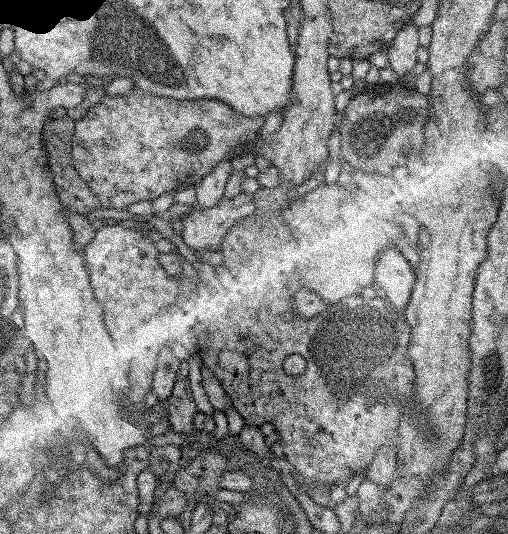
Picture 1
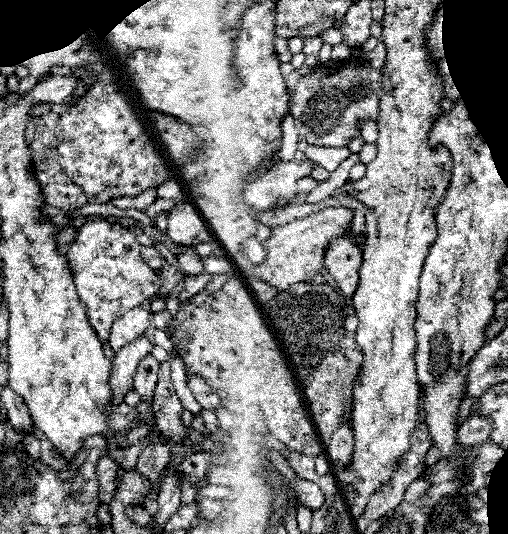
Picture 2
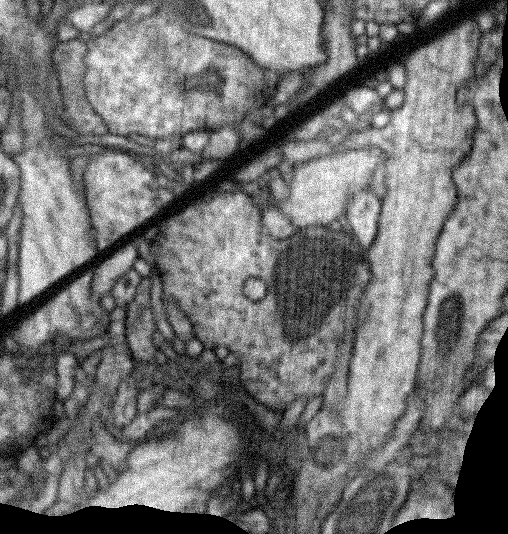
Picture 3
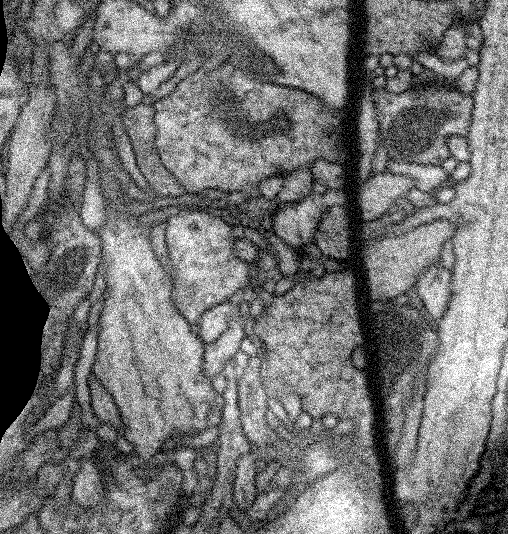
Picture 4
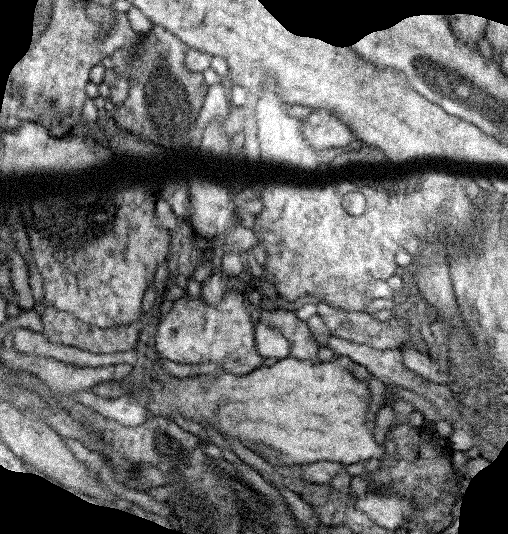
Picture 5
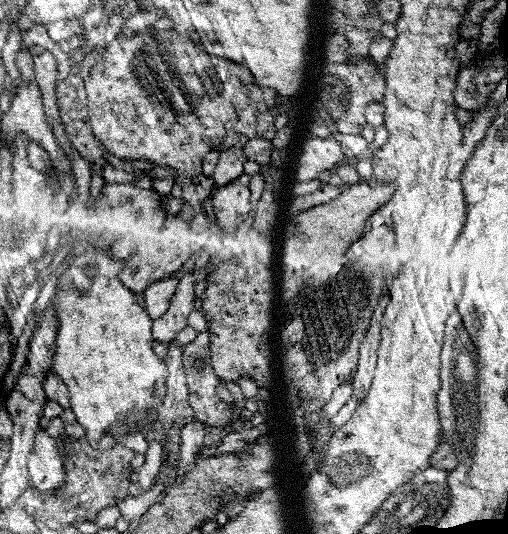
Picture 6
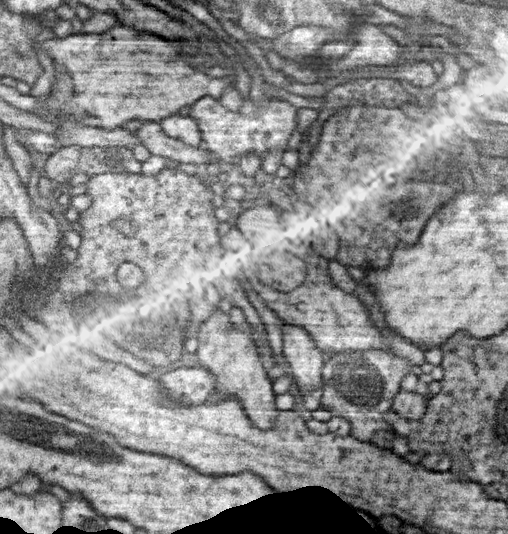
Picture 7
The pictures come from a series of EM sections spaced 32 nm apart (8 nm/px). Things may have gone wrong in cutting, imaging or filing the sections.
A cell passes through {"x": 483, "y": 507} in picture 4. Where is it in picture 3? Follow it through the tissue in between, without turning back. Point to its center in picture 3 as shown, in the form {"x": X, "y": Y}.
{"x": 423, "y": 444}

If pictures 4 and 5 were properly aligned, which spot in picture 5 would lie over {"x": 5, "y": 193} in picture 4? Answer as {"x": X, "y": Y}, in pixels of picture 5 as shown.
{"x": 79, "y": 490}

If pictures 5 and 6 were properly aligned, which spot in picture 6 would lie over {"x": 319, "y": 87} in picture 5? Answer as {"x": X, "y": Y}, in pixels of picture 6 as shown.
{"x": 409, "y": 224}

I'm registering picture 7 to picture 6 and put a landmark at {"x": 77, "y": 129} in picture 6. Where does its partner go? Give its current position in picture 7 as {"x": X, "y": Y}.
{"x": 355, "y": 93}

